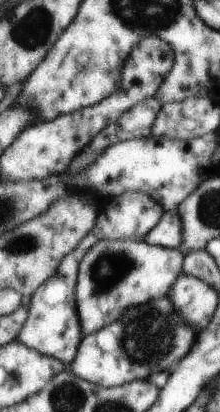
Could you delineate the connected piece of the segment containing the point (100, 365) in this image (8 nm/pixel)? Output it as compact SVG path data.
M168 296L145 305L134 305L130 313L126 311L126 317L83 337L72 372L104 388L122 386L134 380L148 380L154 373L171 373L191 353L199 335L192 325L180 319L180 311Z

